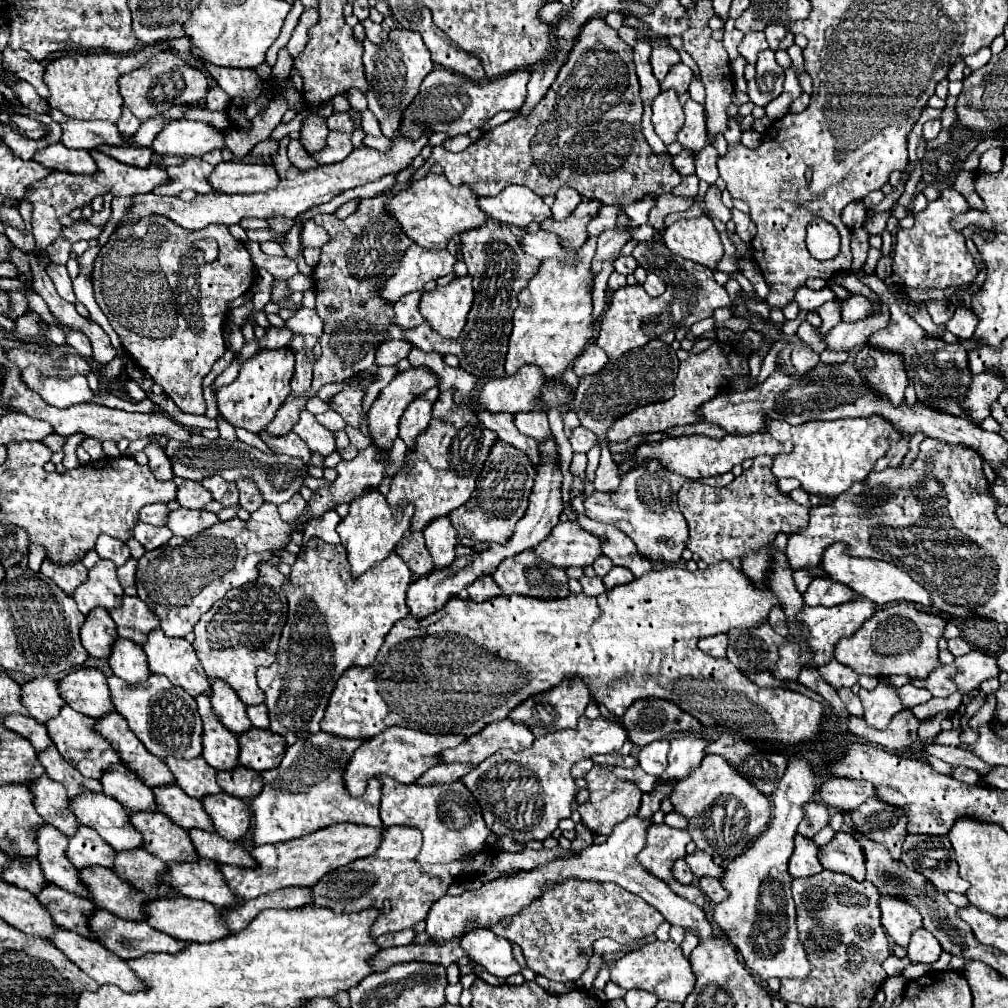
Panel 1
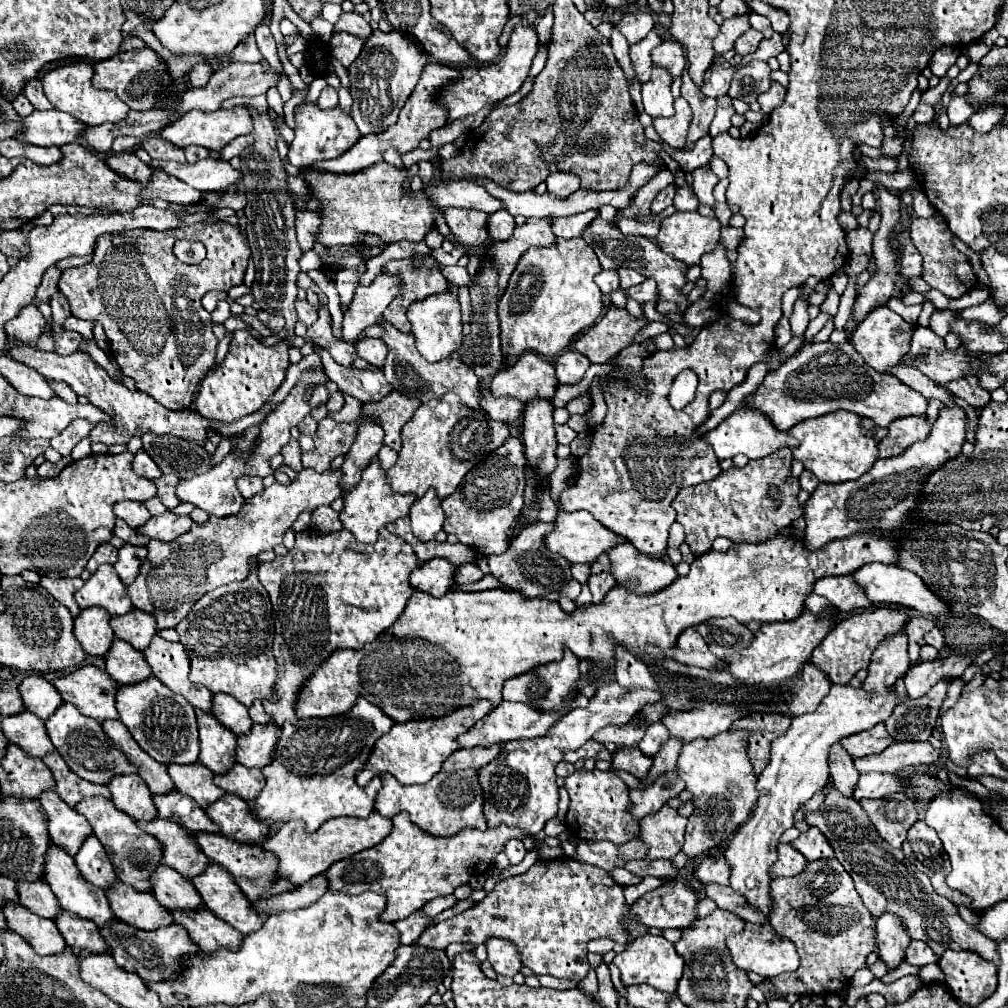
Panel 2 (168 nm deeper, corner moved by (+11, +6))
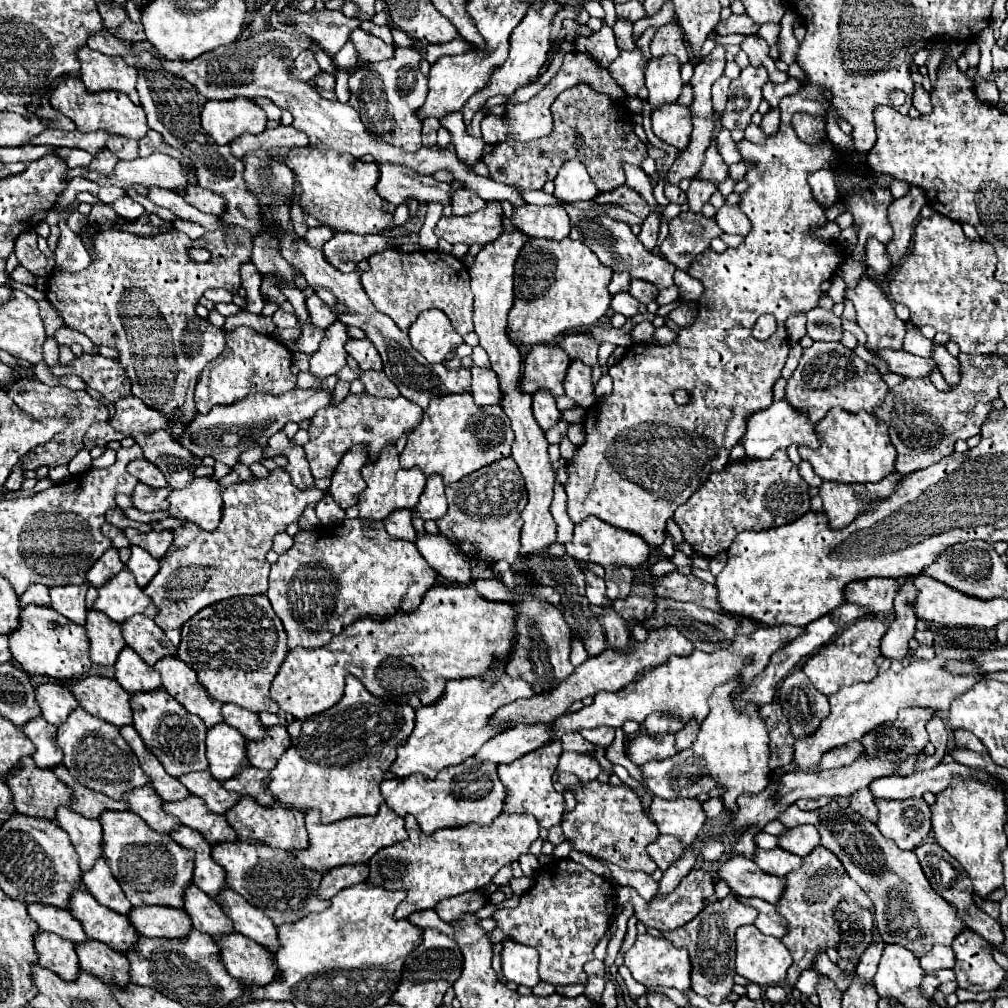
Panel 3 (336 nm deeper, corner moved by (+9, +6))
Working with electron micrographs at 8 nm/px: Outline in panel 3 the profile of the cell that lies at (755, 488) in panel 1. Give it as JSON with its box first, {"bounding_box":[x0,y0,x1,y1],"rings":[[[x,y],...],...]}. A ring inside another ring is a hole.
{"bounding_box":[674,449,808,557],"rings":[[[780,449],[770,459],[732,461],[722,471],[712,473],[706,483],[676,509],[674,521],[696,555],[716,557],[718,553],[728,551],[740,531],[780,527],[800,519],[808,509],[808,483],[798,475],[798,467],[788,459],[786,449]]]}

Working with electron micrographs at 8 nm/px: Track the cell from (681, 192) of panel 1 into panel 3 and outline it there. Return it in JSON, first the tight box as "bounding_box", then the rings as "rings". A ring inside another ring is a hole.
{"bounding_box":[638,213,660,251],"rings":[[[650,213],[650,217],[644,221],[644,225],[642,225],[642,231],[640,231],[640,235],[638,235],[638,239],[644,243],[644,247],[646,247],[648,251],[654,251],[654,247],[656,247],[658,227],[660,227],[658,215],[656,215],[656,213]]]}

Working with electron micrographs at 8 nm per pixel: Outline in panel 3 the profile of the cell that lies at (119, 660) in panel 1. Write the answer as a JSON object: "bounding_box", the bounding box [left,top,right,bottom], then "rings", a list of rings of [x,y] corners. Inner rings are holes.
{"bounding_box":[116,647,162,693],"rings":[[[126,647],[116,661],[116,681],[126,689],[128,693],[140,693],[140,691],[154,691],[162,687],[160,675],[154,667],[146,665],[138,653],[134,653],[130,647]]]}

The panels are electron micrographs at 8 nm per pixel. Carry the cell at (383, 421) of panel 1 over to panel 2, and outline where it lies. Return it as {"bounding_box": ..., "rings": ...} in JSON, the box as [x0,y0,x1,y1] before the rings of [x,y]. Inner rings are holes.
{"bounding_box":[340,419,384,491],"rings":[[[360,419],[354,445],[350,447],[342,463],[344,477],[340,485],[344,491],[348,491],[360,481],[364,467],[370,465],[370,461],[378,455],[382,445],[384,445],[384,429],[380,427],[380,423],[376,423],[376,419]]]}

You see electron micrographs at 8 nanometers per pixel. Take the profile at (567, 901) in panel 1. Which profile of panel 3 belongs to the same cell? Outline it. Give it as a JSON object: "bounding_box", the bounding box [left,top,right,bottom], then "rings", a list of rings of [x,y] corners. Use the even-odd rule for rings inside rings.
{"bounding_box":[494,859,614,985],"rings":[[[560,859],[560,861],[552,861],[546,867],[542,867],[538,871],[534,883],[536,885],[530,887],[522,895],[520,905],[516,909],[498,909],[494,913],[498,927],[504,933],[510,933],[518,943],[538,949],[538,953],[540,953],[538,973],[540,973],[542,981],[546,981],[550,985],[574,985],[574,983],[586,985],[588,975],[582,967],[586,961],[594,959],[594,947],[608,931],[610,917],[614,915],[614,889],[610,885],[610,881],[594,875],[584,865],[578,865],[570,859]]]}

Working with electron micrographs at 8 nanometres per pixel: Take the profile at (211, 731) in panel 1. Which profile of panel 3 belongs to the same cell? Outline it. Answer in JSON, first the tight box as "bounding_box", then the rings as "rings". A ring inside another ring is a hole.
{"bounding_box":[206,723,250,783],"rings":[[[218,723],[208,729],[206,755],[210,763],[208,771],[220,783],[250,765],[250,761],[246,759],[246,739],[226,723]]]}

